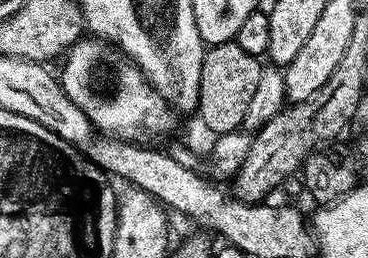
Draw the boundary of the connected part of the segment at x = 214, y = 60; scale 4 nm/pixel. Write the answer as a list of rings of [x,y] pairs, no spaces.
[[[235,41],[217,44],[204,53],[197,117],[203,121],[205,129],[212,130],[212,135],[233,133],[243,126],[245,111],[249,108],[257,83],[261,81],[263,67],[264,63],[256,55],[245,52],[245,48]]]

